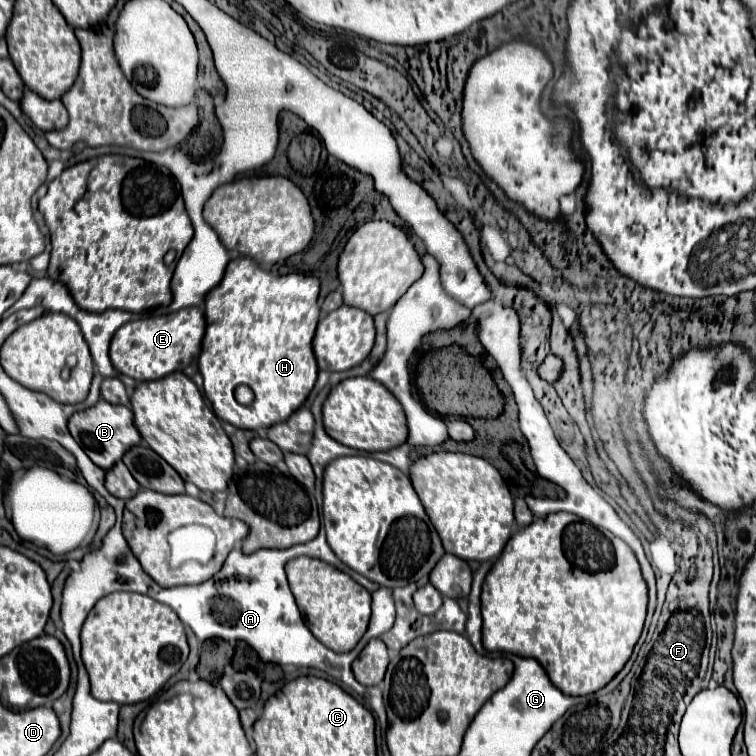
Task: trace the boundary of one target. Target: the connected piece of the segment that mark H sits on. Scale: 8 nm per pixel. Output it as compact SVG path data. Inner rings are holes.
M234 258L228 262L228 270L224 272L224 282L208 294L204 300L204 316L206 316L206 334L202 340L198 368L204 378L204 394L210 400L216 416L236 428L270 428L272 424L284 422L292 412L296 412L304 400L308 398L318 366L312 352L312 336L318 324L318 278L304 274L286 274L272 276L270 272L258 268L258 264L250 258ZM246 384L254 390L256 398L250 406L242 406L234 398L236 386Z

